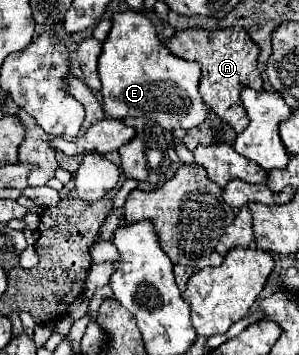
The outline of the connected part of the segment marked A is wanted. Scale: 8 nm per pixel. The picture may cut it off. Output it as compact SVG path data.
M230 27L230 29L220 29L220 31L206 31L206 29L186 29L186 31L176 31L168 43L168 51L176 57L188 59L188 61L198 61L202 65L202 85L200 93L206 101L206 105L222 117L228 125L232 125L238 133L246 129L248 119L246 111L240 103L240 91L242 86L247 86L256 91L263 90L263 80L256 59L258 59L258 45L250 39L250 35L244 29Z

